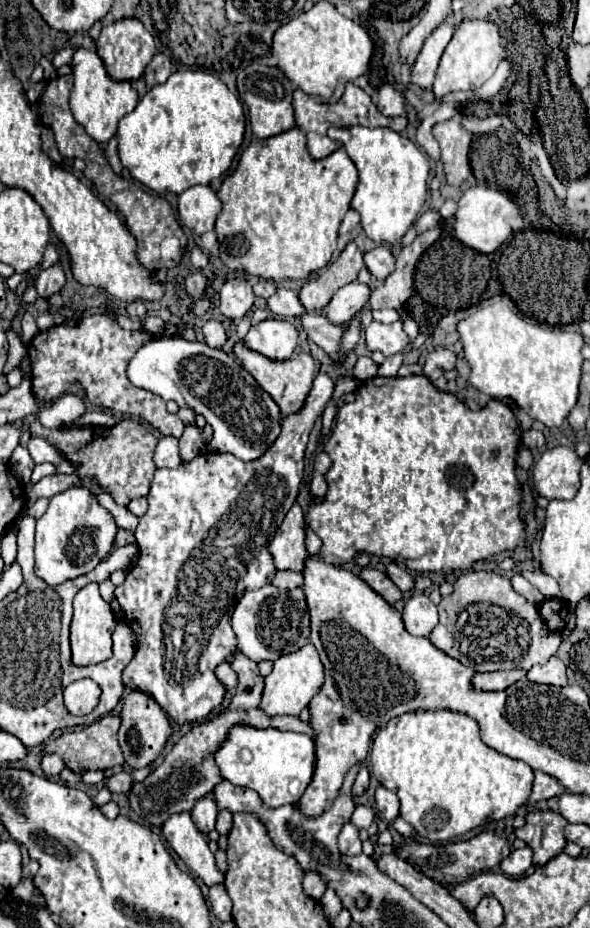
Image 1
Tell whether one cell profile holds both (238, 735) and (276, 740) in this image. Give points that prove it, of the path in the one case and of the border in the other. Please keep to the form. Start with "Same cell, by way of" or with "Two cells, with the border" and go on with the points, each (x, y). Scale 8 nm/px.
Same cell, by way of (257, 737)

